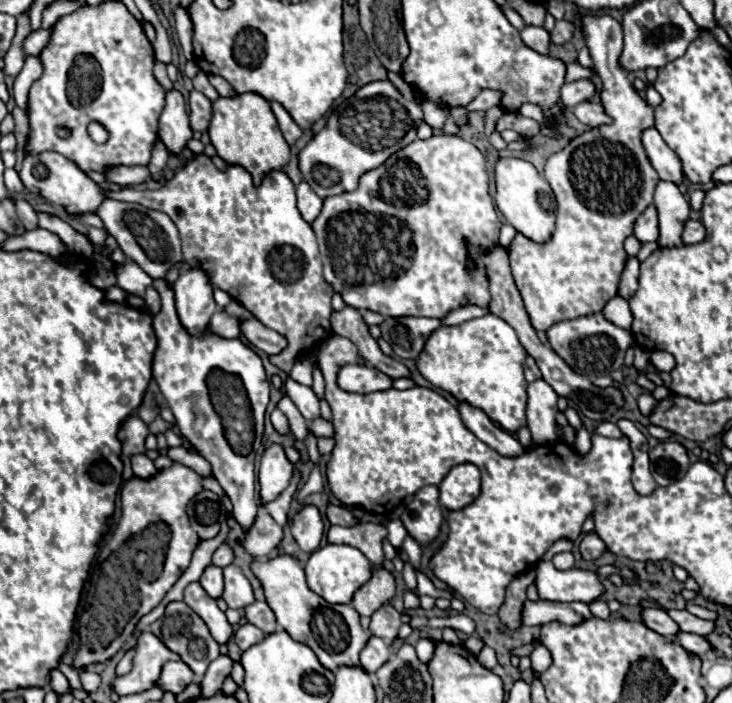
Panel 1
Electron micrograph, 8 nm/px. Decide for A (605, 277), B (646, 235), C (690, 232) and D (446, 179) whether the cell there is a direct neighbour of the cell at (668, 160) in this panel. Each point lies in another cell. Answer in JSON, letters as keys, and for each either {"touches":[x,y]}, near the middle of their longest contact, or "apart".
{"A":{"touches":[646,154]},"B":"apart","C":"apart","D":"apart"}

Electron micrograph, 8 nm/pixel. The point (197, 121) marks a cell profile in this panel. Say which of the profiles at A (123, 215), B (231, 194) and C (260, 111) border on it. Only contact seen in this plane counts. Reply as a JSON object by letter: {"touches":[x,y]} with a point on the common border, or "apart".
{"A":"apart","B":"apart","C":{"touches":[210,116]}}

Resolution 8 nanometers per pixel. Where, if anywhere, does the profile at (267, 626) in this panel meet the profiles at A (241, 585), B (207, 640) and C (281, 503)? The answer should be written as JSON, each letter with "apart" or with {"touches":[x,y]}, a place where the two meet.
{"A":{"touches":[248,604]},"B":"apart","C":"apart"}

